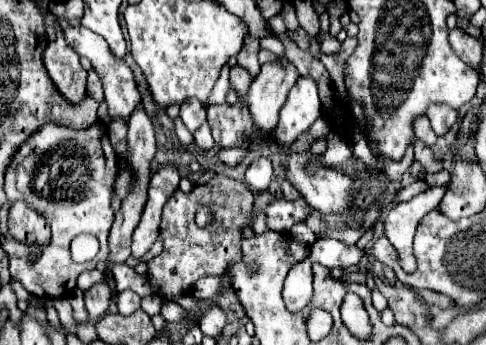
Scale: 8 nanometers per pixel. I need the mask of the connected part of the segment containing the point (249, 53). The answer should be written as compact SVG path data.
M248 35L244 40L244 45L237 56L237 64L246 68L255 78L261 69L261 64L258 60L258 50L260 43L257 38Z

